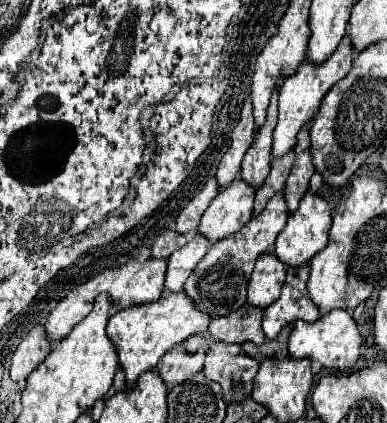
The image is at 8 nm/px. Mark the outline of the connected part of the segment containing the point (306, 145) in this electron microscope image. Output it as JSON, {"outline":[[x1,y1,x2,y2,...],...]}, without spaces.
{"outline":[[306,124,306,128,302,128,302,132,298,132,298,144,294,146,296,160,294,160,294,166,290,170,286,190,284,190,288,212,294,212,298,208,300,198,308,190,310,176,314,174,314,164,312,164,312,156,310,156,310,132,308,130,310,130,310,126]]}

